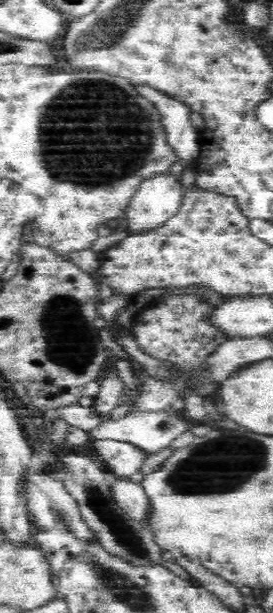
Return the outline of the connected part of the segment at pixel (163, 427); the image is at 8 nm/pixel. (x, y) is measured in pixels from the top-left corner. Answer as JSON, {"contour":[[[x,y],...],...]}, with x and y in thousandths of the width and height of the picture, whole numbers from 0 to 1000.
{"contour":[[[495,667],[480,675],[451,679],[451,682],[410,682],[399,688],[385,688],[370,698],[341,701],[330,708],[341,716],[465,721],[549,741],[575,739],[604,731],[626,731],[634,718],[648,718],[678,705],[700,705],[700,692],[663,685],[656,679],[626,677],[619,670]]]}

